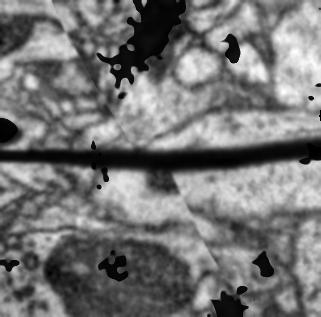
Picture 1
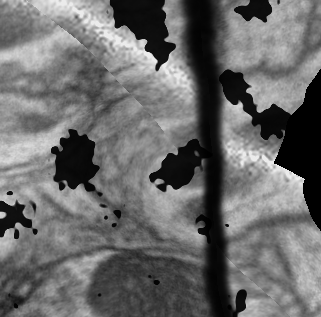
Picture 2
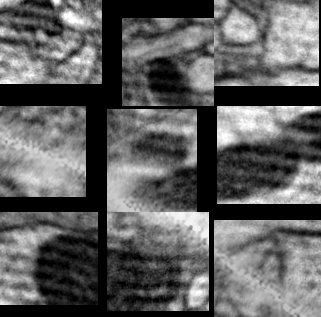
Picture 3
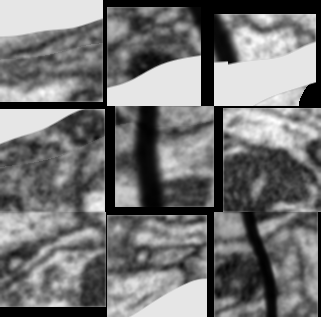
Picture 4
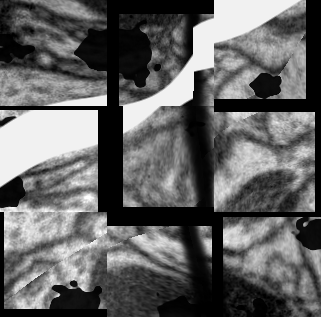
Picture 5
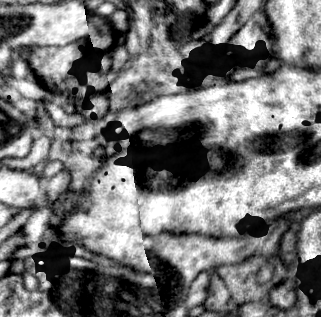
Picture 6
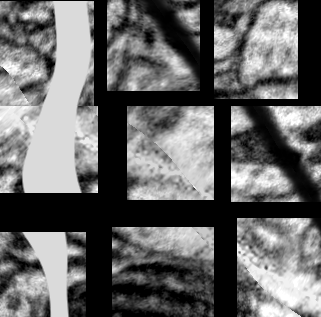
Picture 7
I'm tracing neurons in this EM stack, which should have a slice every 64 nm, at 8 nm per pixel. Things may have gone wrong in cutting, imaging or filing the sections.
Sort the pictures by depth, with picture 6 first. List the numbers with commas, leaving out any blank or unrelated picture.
6, 1, 2, 3, 7, 4, 5

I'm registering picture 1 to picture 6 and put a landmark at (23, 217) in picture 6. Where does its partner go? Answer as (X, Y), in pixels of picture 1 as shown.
(27, 191)

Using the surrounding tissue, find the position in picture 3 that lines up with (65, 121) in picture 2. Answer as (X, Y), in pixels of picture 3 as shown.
(14, 75)

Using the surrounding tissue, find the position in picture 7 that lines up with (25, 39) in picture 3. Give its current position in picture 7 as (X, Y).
(16, 36)

